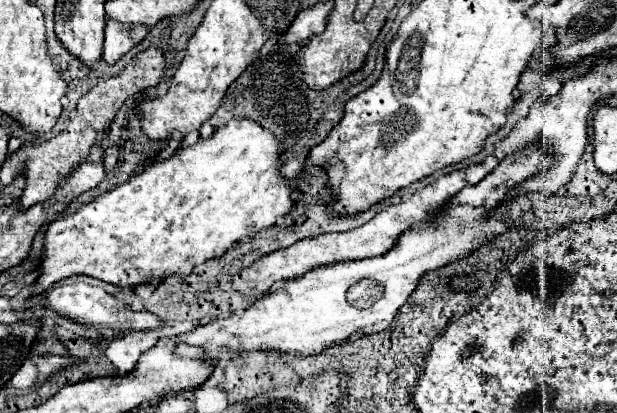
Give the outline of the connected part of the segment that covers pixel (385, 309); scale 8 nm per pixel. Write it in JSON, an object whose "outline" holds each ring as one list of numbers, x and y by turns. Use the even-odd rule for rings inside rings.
{"outline":[[532,144,518,154,508,156,480,184,460,190,458,196,448,200,444,212,440,212,432,224,404,232,390,252,376,258,314,268,300,278,286,280,282,288,264,296,246,310,228,314,226,318,222,316,210,324,198,326,194,332,180,334,178,338,202,346,206,358,214,360,212,364,218,364,220,346,228,346,236,354,244,350,282,350,308,356,342,340,356,340,364,334,382,332,390,326,398,308,408,300,422,274,460,260,484,242,502,234,506,222,492,220,494,208,504,202,510,188,536,172,548,172,552,162,552,154,548,154,540,144]]}

